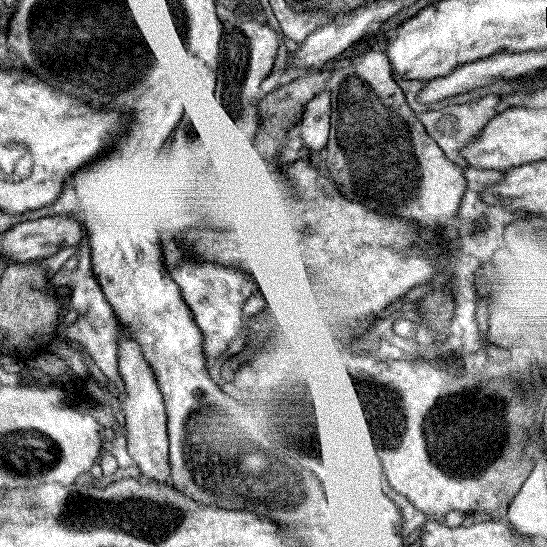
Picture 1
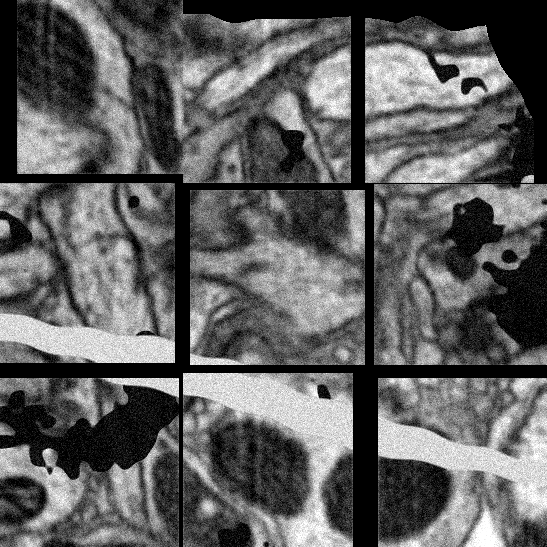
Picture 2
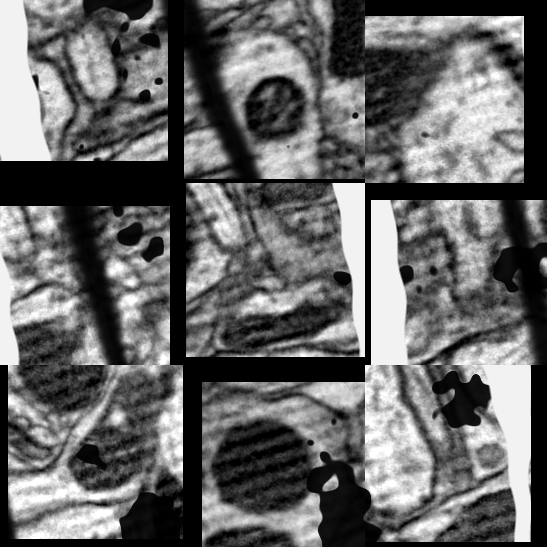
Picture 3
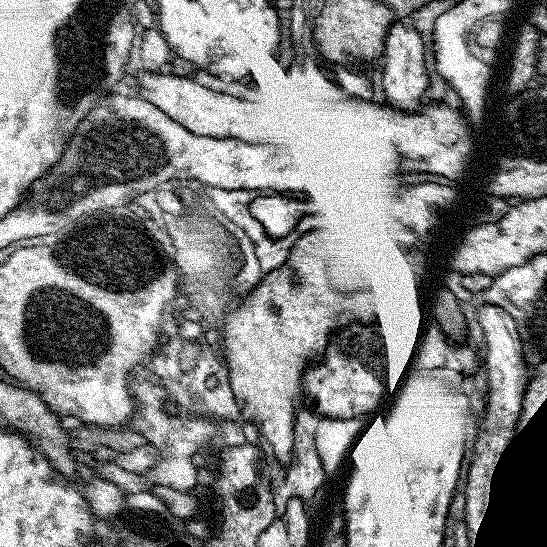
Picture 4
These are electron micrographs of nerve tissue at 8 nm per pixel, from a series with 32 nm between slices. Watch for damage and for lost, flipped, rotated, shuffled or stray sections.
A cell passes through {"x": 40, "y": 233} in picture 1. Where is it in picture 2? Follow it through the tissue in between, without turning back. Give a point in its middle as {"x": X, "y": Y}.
{"x": 17, "y": 275}

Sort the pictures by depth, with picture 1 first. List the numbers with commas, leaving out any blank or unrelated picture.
1, 2, 3, 4

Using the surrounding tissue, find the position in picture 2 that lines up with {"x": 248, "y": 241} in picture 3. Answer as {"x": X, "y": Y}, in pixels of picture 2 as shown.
{"x": 214, "y": 109}

